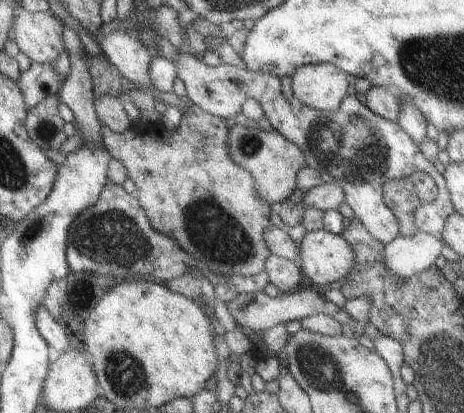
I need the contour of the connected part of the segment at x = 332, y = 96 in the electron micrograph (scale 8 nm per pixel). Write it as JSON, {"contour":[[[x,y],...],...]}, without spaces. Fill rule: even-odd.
{"contour":[[[316,63],[302,65],[291,73],[293,98],[298,99],[303,105],[319,111],[335,111],[342,99],[350,94],[352,79],[350,75],[330,63]]]}

